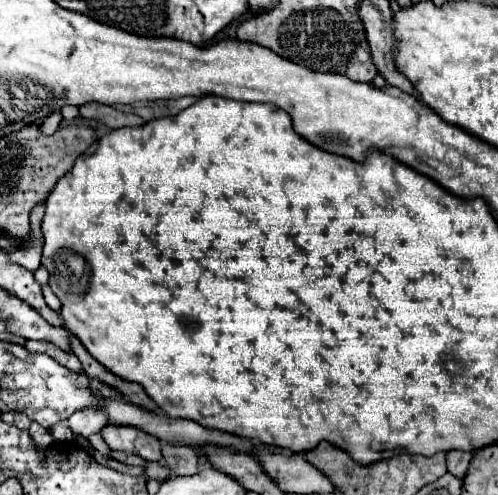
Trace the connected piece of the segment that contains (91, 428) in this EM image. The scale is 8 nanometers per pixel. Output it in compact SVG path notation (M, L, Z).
M85 410L71 414L67 424L75 436L89 438L91 434L101 432L101 428L107 424L107 416L101 410Z

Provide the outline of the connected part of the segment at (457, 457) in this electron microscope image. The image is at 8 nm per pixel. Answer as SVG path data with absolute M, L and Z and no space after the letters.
M451 450L447 452L447 470L455 474L457 478L463 478L469 466L469 460L473 458L473 452L461 452L461 450Z

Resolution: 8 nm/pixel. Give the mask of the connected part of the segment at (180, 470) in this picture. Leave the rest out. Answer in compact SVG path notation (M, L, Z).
M163 444L163 462L171 466L175 476L187 476L197 472L197 452L189 446Z

